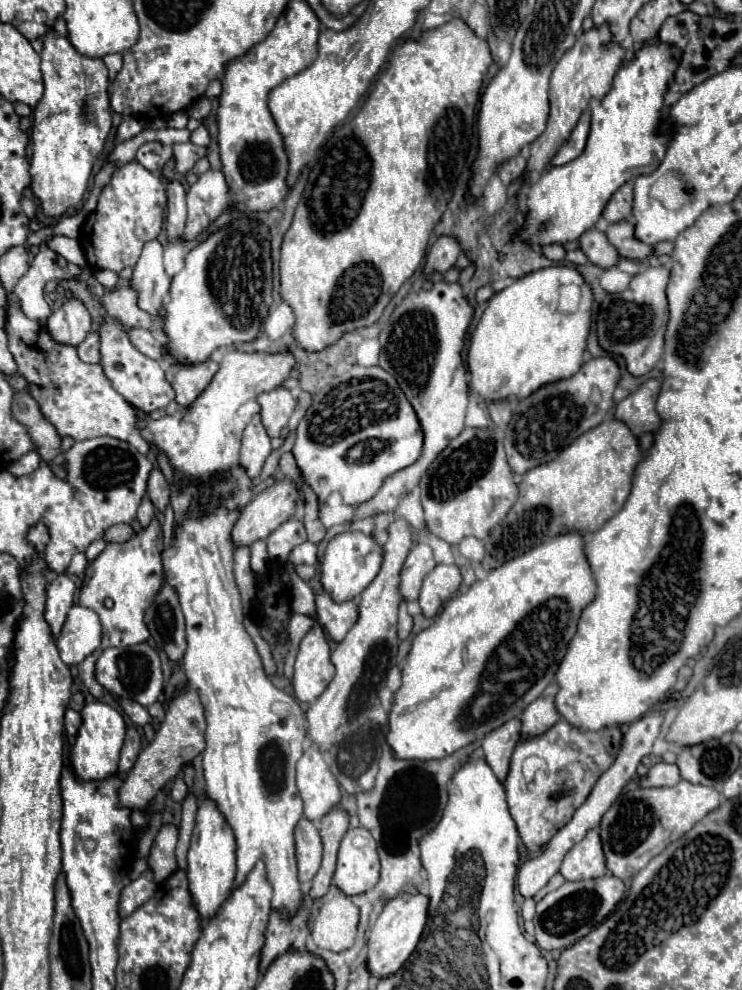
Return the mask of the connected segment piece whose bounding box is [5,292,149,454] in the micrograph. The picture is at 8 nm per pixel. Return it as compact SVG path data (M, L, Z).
M13 292L7 294L5 332L9 338L9 350L17 362L17 374L27 380L25 392L37 400L41 414L55 426L61 438L71 436L73 440L85 440L113 436L131 442L141 454L149 452L149 444L133 432L133 424L137 422L135 408L127 404L123 396L113 392L113 386L101 372L101 366L81 362L75 346L53 340L47 330L47 320L27 318L19 306L19 298Z

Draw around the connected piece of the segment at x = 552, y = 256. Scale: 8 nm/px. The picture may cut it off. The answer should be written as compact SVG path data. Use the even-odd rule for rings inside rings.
M547 244L547 246L541 246L543 254L549 258L549 260L559 262L565 260L566 251L563 250L563 246L559 244Z

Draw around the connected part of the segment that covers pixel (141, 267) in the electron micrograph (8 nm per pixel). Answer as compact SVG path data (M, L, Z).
M149 240L143 246L141 258L135 264L131 284L139 292L141 308L157 316L157 308L163 304L171 284L171 278L165 274L163 268L163 246L159 244L159 240Z

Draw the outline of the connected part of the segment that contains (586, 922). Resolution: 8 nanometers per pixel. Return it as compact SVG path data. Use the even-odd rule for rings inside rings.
M605 874L591 880L565 882L561 888L549 892L543 900L537 902L537 914L533 918L537 946L545 950L569 948L579 938L587 936L597 924L601 924L603 918L621 902L623 896L625 884L613 874Z

